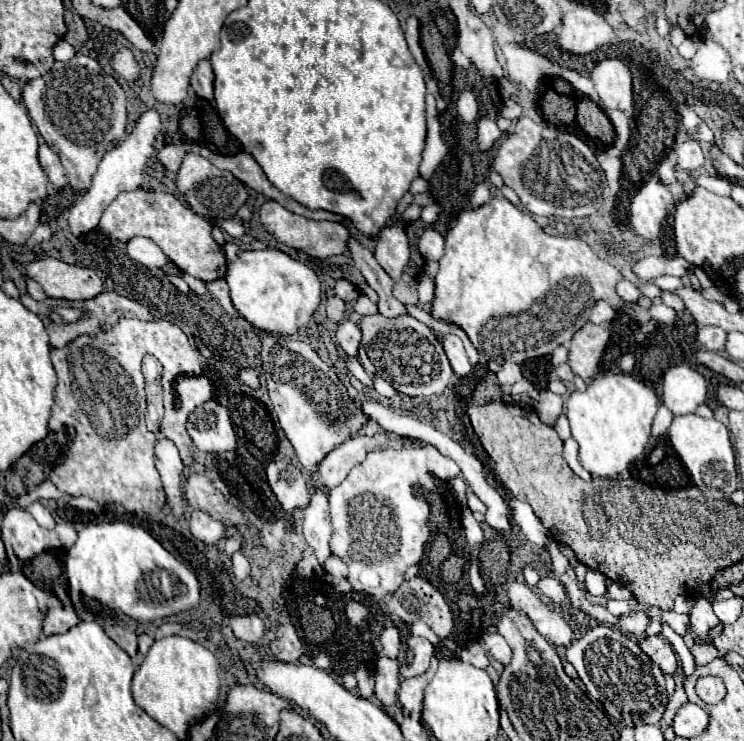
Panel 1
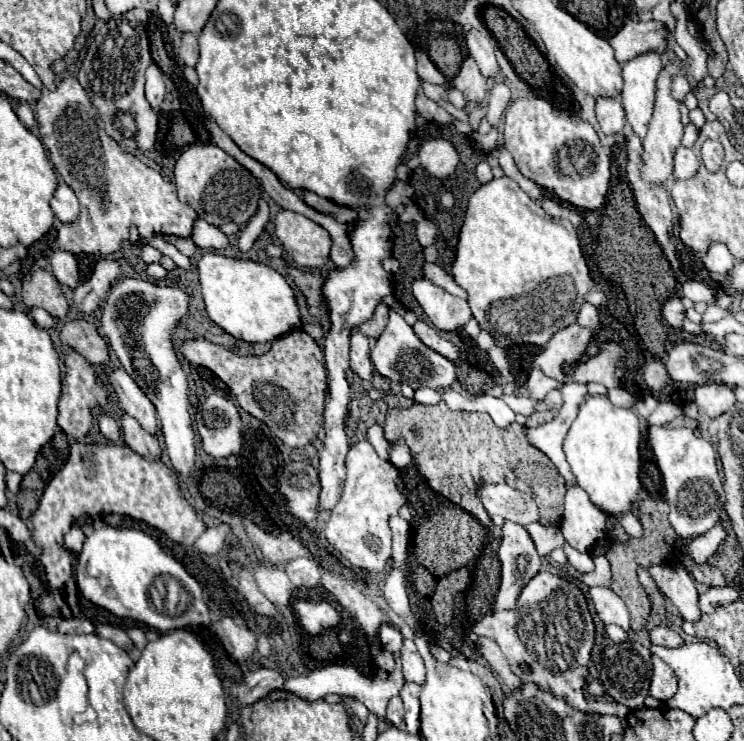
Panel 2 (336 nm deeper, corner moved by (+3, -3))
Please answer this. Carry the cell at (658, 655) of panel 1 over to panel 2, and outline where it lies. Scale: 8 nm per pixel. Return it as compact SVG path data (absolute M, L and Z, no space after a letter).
M652 656L652 684L650 684L650 696L666 702L676 694L676 674L664 660L658 656Z

